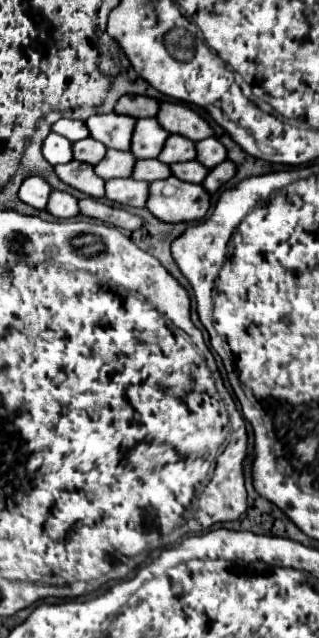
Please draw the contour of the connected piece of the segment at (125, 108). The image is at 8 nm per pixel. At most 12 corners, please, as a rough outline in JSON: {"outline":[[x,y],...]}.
{"outline":[[127,94],[115,112],[133,118],[153,118],[159,102],[149,96]]}

